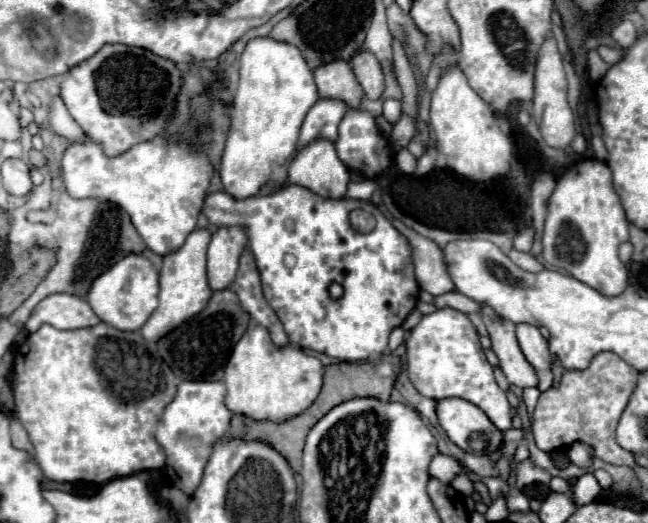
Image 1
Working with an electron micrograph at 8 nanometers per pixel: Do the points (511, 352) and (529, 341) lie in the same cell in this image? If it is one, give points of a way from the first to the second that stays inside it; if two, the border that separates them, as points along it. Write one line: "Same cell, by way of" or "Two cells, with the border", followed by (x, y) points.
Two cells, with the border (520, 346), (524, 356), (526, 356), (526, 360), (530, 362), (538, 373), (538, 388)

